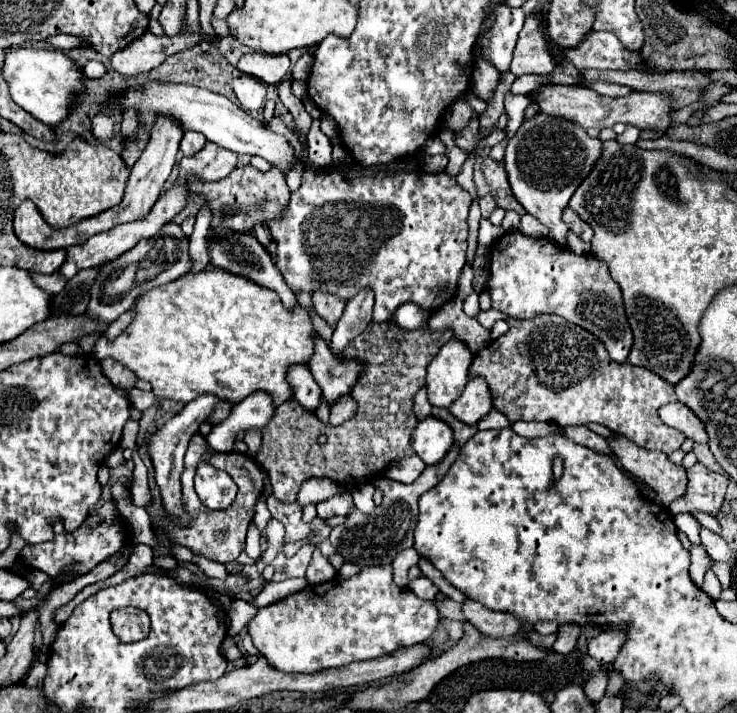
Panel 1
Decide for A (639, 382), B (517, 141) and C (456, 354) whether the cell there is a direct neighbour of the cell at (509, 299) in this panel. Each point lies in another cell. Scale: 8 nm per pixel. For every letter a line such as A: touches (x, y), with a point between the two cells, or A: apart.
A: touches (573, 324)
B: touches (556, 243)
C: apart

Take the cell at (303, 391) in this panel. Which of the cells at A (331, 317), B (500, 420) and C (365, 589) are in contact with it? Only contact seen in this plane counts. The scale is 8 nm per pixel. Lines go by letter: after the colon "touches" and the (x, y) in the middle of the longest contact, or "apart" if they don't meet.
A: apart
B: apart
C: apart

